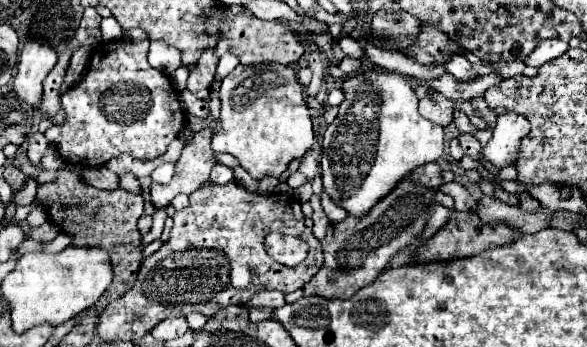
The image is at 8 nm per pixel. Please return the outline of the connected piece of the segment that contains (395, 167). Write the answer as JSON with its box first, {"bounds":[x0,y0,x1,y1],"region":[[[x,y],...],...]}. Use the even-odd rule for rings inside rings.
{"bounds":[322,63,444,217],"region":[[[366,63],[356,75],[342,81],[346,99],[340,105],[338,117],[328,125],[322,143],[322,181],[330,199],[352,217],[364,217],[380,197],[388,195],[412,169],[436,161],[444,153],[444,129],[418,113],[418,97],[412,85],[398,73],[376,73],[374,65]]]}

